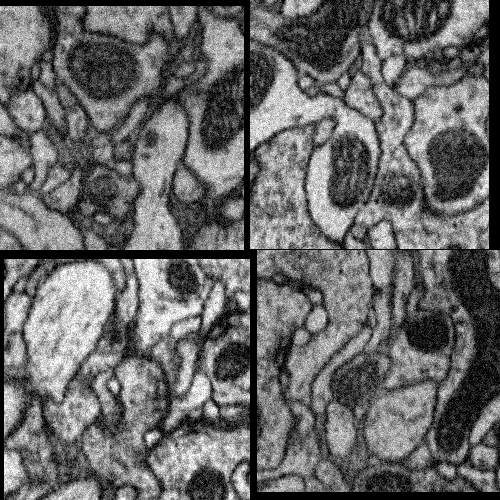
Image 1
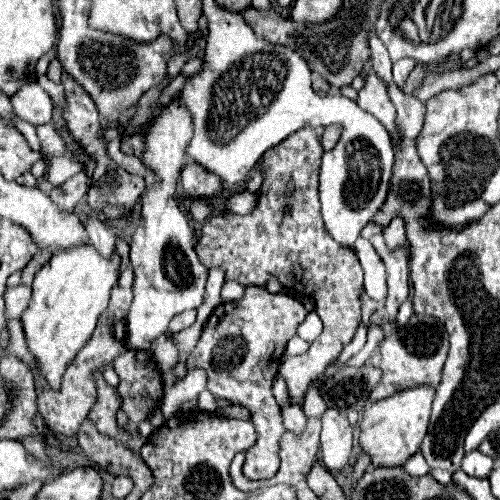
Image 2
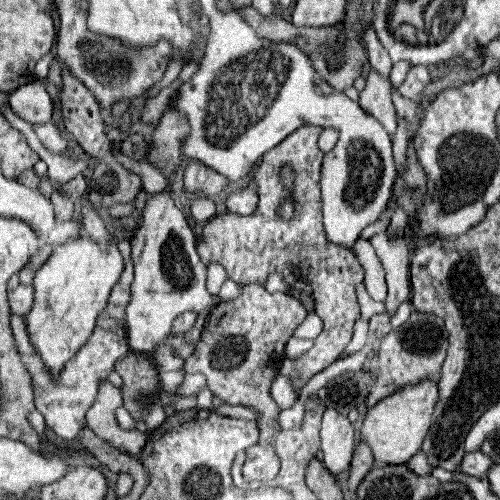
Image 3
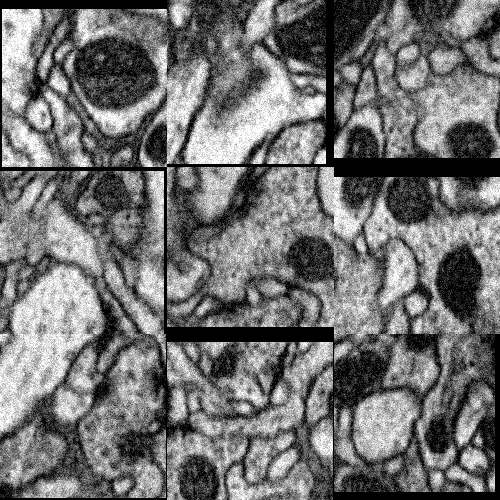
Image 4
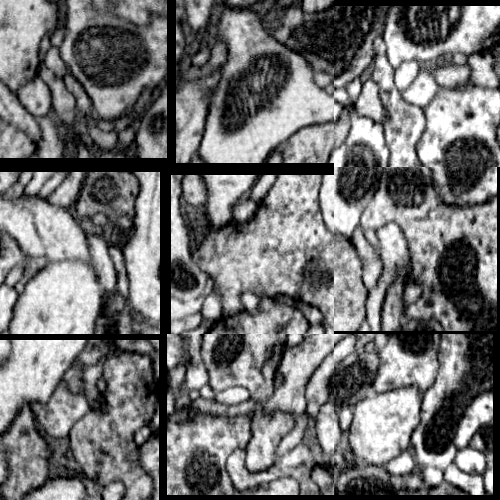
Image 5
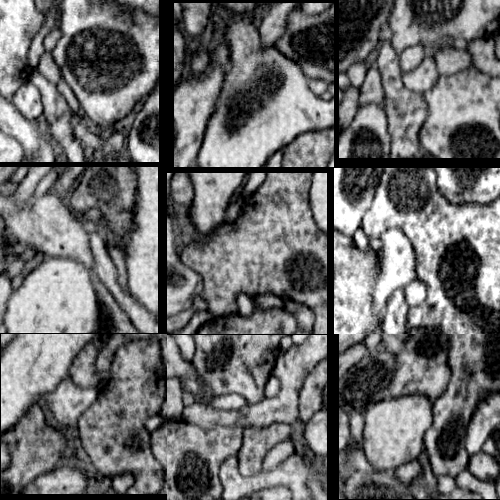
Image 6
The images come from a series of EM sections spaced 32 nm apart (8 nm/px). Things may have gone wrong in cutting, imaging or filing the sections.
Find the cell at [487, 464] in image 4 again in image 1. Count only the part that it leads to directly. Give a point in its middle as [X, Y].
[483, 457]

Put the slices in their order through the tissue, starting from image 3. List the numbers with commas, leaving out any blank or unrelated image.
3, 2, 1, 5, 6, 4

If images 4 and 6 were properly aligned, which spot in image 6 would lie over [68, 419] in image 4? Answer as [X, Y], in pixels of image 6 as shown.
[69, 416]

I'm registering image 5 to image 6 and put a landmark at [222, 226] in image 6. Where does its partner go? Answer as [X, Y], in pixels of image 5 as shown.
[233, 228]

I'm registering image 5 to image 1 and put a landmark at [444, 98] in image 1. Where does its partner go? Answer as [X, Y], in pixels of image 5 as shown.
[456, 105]

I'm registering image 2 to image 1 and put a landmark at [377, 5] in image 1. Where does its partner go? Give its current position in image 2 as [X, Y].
[389, 7]

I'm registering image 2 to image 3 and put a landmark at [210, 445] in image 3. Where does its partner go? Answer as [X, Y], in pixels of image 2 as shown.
[210, 445]

